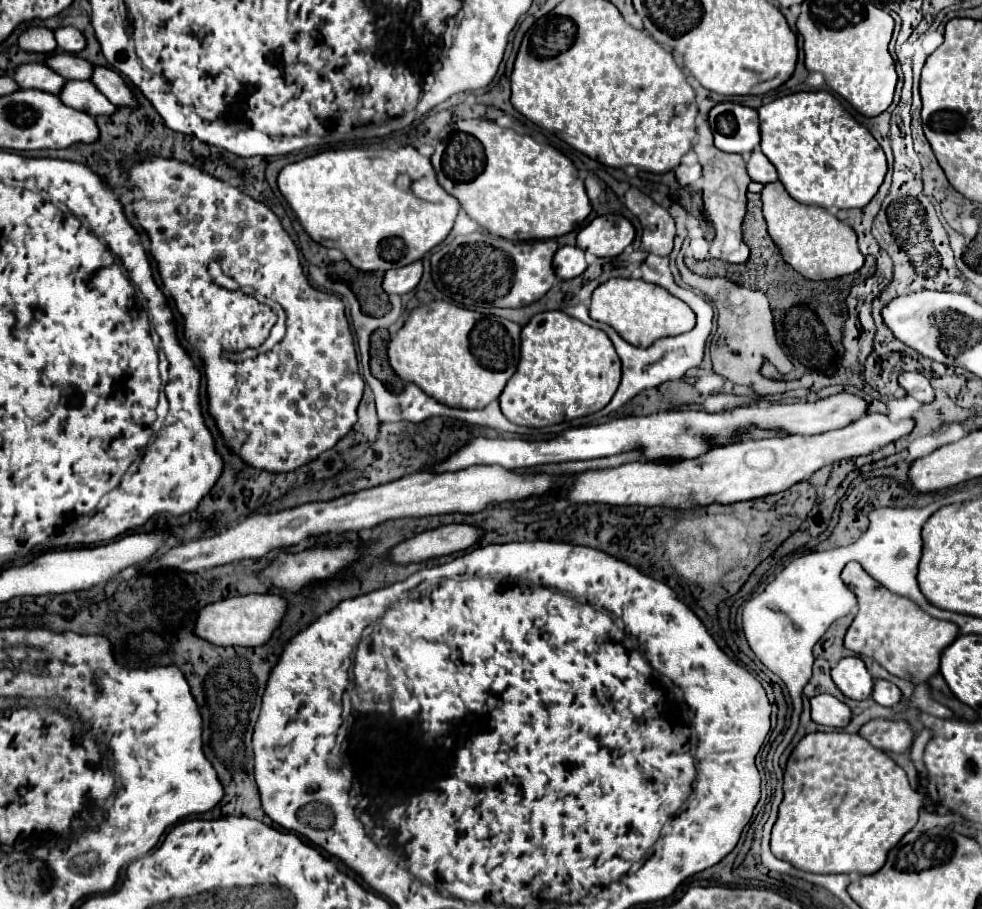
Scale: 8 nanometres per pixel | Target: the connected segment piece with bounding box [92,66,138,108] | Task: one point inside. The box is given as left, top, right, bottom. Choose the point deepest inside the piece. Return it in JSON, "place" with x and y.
{"place":[110,83]}

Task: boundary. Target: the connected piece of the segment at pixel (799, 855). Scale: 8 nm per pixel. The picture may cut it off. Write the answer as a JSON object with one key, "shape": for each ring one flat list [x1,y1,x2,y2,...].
{"shape":[[814,732,798,742,786,762,784,800,772,828,772,852,812,874,874,874,884,866,888,852,918,822,920,808,922,794,910,788,906,772,860,734]]}

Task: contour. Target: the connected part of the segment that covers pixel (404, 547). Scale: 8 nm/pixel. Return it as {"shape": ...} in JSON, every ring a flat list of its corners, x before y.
{"shape":[[448,524,440,526,438,530,428,530,422,532,402,544,398,544,390,558,398,564,408,564,408,562,422,562,426,558,434,556,444,556,452,554,458,550,470,548,478,538,480,530,468,524]]}

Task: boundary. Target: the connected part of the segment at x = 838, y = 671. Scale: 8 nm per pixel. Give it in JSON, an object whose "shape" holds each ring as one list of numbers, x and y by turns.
{"shape":[[842,658,832,668,832,680,840,692,852,700,866,700,872,696,874,680,860,658]]}

